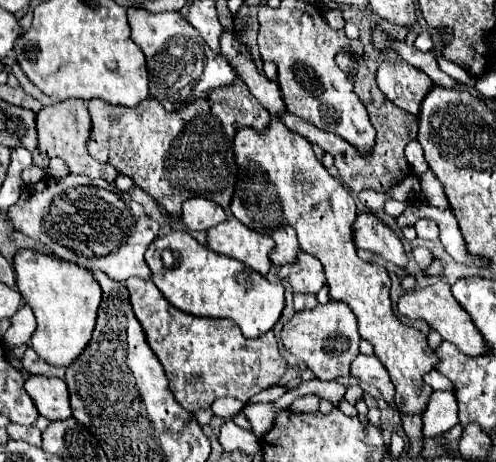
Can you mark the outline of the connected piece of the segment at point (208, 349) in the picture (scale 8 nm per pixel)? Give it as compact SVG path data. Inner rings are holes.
M130 277L126 287L146 341L166 369L170 391L186 411L210 409L218 397L226 395L246 403L252 395L274 387L286 373L288 363L280 355L272 331L256 339L246 339L232 319L196 317L172 307L150 279Z

